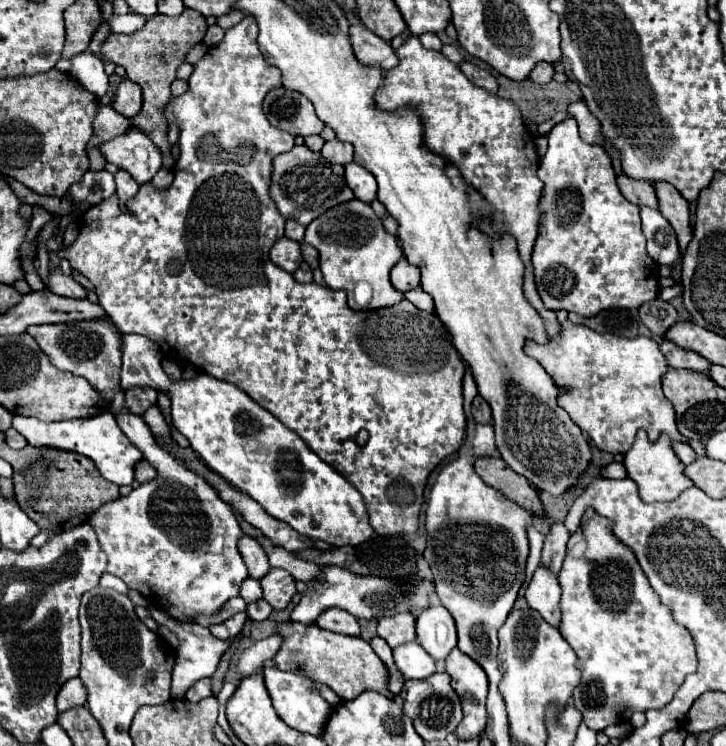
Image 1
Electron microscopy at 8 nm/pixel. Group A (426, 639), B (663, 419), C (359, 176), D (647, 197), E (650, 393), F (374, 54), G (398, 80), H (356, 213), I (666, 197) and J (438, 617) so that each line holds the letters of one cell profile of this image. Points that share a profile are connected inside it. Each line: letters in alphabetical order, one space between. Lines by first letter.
A J
B E
C
D
F
G
H
I

